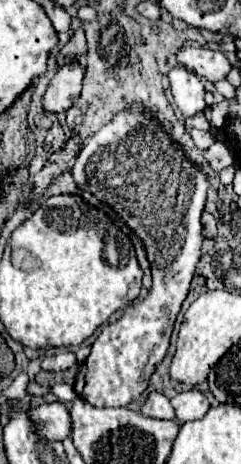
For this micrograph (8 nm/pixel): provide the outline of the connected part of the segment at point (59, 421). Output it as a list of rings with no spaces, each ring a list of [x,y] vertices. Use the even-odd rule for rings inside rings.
[[[62,402],[40,404],[28,410],[34,432],[46,440],[64,440],[70,436],[70,414]]]

